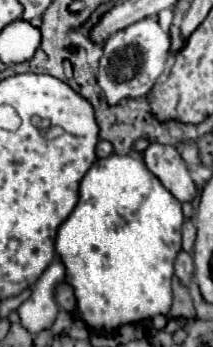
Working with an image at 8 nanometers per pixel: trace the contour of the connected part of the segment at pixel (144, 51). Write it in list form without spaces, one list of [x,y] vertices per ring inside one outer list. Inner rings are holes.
[[[143,18],[119,30],[115,36],[125,36],[125,44],[115,46],[115,64],[111,68],[105,62],[99,68],[99,72],[107,72],[107,78],[103,82],[103,94],[109,104],[117,104],[123,98],[145,98],[165,70],[171,50],[171,36],[161,30],[155,18]],[[143,76],[147,76],[147,80],[143,80]]]

